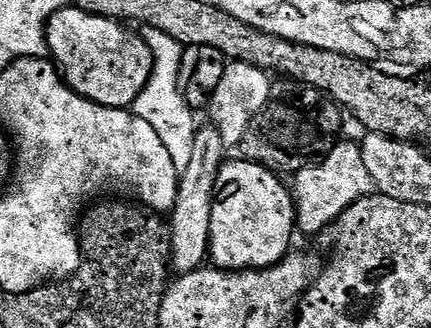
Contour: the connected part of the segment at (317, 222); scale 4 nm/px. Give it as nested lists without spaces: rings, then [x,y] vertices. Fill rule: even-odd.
[[[340,140],[321,162],[294,174],[293,198],[296,202],[296,228],[302,235],[320,236],[353,202],[378,194],[376,181],[365,168],[362,146]]]

